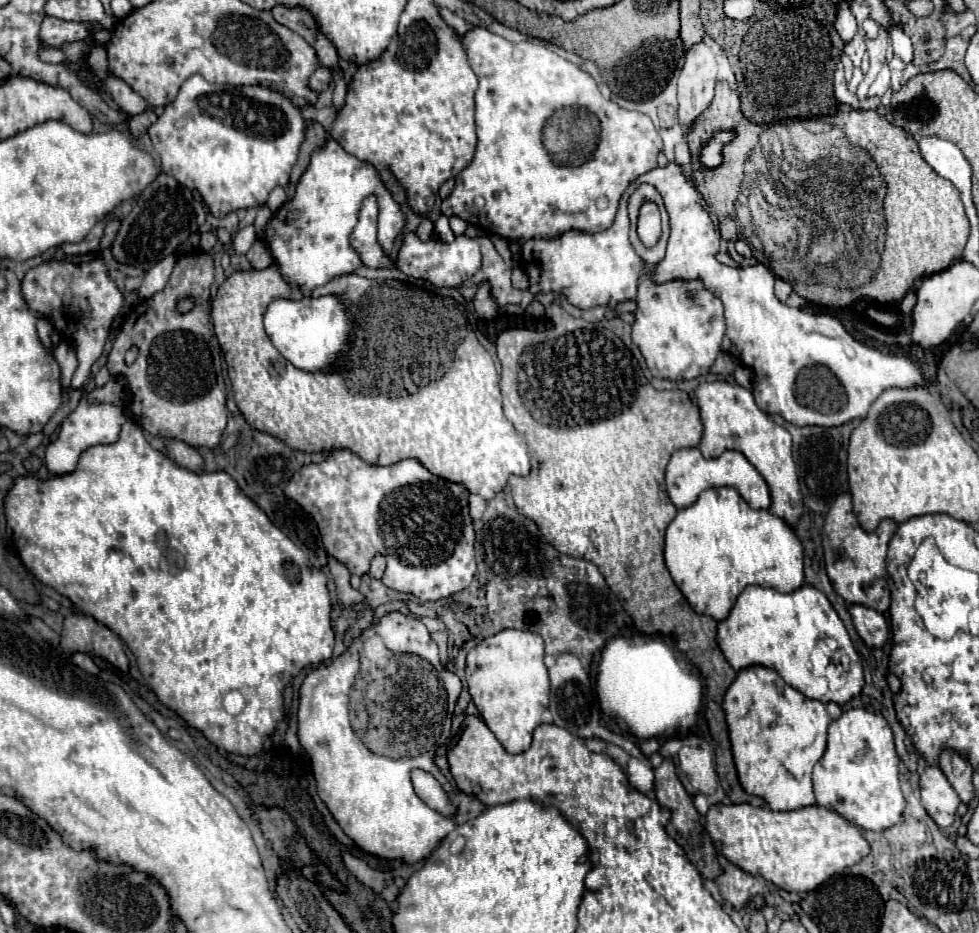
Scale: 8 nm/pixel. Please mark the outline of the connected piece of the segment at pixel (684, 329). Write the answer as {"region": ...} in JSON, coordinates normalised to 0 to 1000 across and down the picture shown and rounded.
{"region":[[[693,301],[672,310],[652,308],[652,331],[646,348],[646,365],[654,372],[668,404],[695,408],[721,402],[729,391],[737,359],[742,357],[740,329],[733,318],[719,310],[715,301]]]}

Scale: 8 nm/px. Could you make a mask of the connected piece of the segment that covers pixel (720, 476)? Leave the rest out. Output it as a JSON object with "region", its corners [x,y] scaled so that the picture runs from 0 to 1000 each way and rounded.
{"region":[[[711,479],[707,481],[695,481],[686,488],[682,501],[680,501],[680,526],[686,535],[686,539],[693,546],[705,543],[713,531],[721,524],[727,522],[750,522],[754,524],[754,528],[770,543],[770,546],[784,546],[789,535],[787,535],[787,526],[784,520],[780,516],[780,511],[772,505],[772,501],[754,483],[740,483],[735,490],[731,492],[719,492],[715,488],[715,483]]]}

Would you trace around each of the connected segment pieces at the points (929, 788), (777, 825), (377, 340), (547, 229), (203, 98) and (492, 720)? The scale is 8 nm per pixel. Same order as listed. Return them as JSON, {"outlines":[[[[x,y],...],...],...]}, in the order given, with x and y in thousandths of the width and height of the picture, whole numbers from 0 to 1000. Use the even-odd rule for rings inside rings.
{"outlines":[[[[948,820],[940,831],[942,863],[958,886],[970,886],[977,876],[977,865],[981,861],[979,850],[960,826],[958,820]]],[[[762,861],[727,863],[721,871],[721,891],[746,925],[809,957],[831,955],[844,942],[860,936],[862,929],[874,927],[889,914],[880,889],[840,863],[813,869],[789,869]]],[[[284,284],[272,286],[268,290],[239,290],[223,308],[221,320],[217,323],[219,357],[229,376],[241,434],[257,460],[276,464],[294,479],[313,486],[353,479],[372,494],[384,498],[400,498],[423,490],[439,507],[464,518],[472,518],[480,528],[486,528],[494,535],[503,535],[507,528],[511,528],[521,509],[541,507],[537,473],[515,447],[511,418],[512,391],[507,371],[502,367],[502,376],[496,376],[490,370],[484,355],[478,353],[478,344],[470,325],[466,325],[462,318],[449,318],[425,305],[419,305],[417,310],[407,301],[386,303],[384,299],[374,299],[364,293],[341,297],[331,308],[323,308],[319,312],[321,318],[335,314],[351,316],[364,342],[362,368],[355,389],[351,400],[341,402],[306,398],[276,368],[268,348],[272,327],[284,318],[308,318],[306,308],[296,305],[288,297]]],[[[494,29],[474,38],[480,72],[488,83],[486,98],[486,138],[488,160],[480,177],[466,190],[466,200],[458,213],[451,215],[456,233],[470,233],[494,250],[511,252],[515,256],[566,256],[580,248],[611,250],[625,241],[631,215],[639,200],[656,185],[670,179],[670,166],[676,162],[676,149],[666,128],[654,119],[641,119],[631,110],[617,106],[611,89],[590,70],[568,59],[547,42],[521,46]],[[594,113],[601,115],[615,130],[615,145],[611,160],[594,179],[570,179],[562,173],[554,155],[554,136],[562,123],[572,115]]],[[[196,80],[184,93],[180,106],[151,138],[157,160],[165,168],[165,183],[180,190],[188,200],[202,203],[219,233],[231,233],[243,224],[268,222],[280,200],[296,196],[296,183],[304,173],[304,160],[313,149],[313,130],[306,117],[288,100],[274,93],[239,93],[212,89],[206,80]]],[[[515,674],[492,685],[476,704],[476,730],[482,751],[494,775],[519,807],[533,807],[541,801],[545,781],[560,760],[560,717],[556,713],[556,685],[545,676]]]]}

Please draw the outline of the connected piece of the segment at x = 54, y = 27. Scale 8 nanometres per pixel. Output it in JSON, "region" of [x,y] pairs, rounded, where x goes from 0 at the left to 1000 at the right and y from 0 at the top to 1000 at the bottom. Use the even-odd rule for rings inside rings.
{"region":[[[45,18],[41,27],[41,48],[63,53],[65,46],[88,44],[94,40],[94,29],[86,25],[69,25],[57,18]]]}

